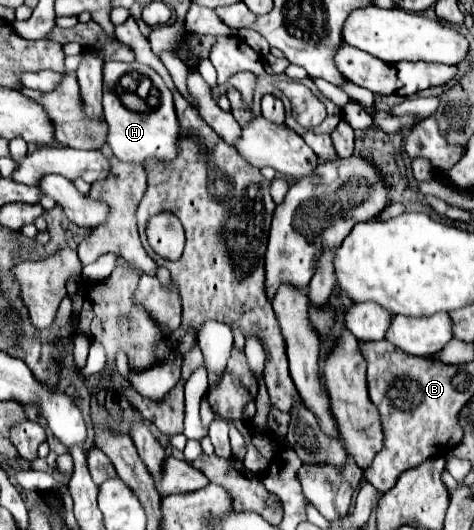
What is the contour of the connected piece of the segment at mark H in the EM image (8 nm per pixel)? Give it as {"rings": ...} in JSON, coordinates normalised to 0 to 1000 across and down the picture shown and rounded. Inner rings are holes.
{"rings":[[[222,117],[217,125],[217,219],[230,234],[226,249],[226,272],[234,275],[238,291],[259,306],[289,306],[306,309],[310,298],[327,294],[335,302],[365,302],[373,291],[373,257],[378,257],[378,230],[365,204],[365,181],[357,166],[344,158],[331,136],[323,136],[314,125],[289,121],[289,117]],[[272,136],[297,136],[302,143],[319,147],[323,162],[335,170],[335,196],[314,211],[281,211],[264,204],[247,181],[247,158],[259,140]]]}

